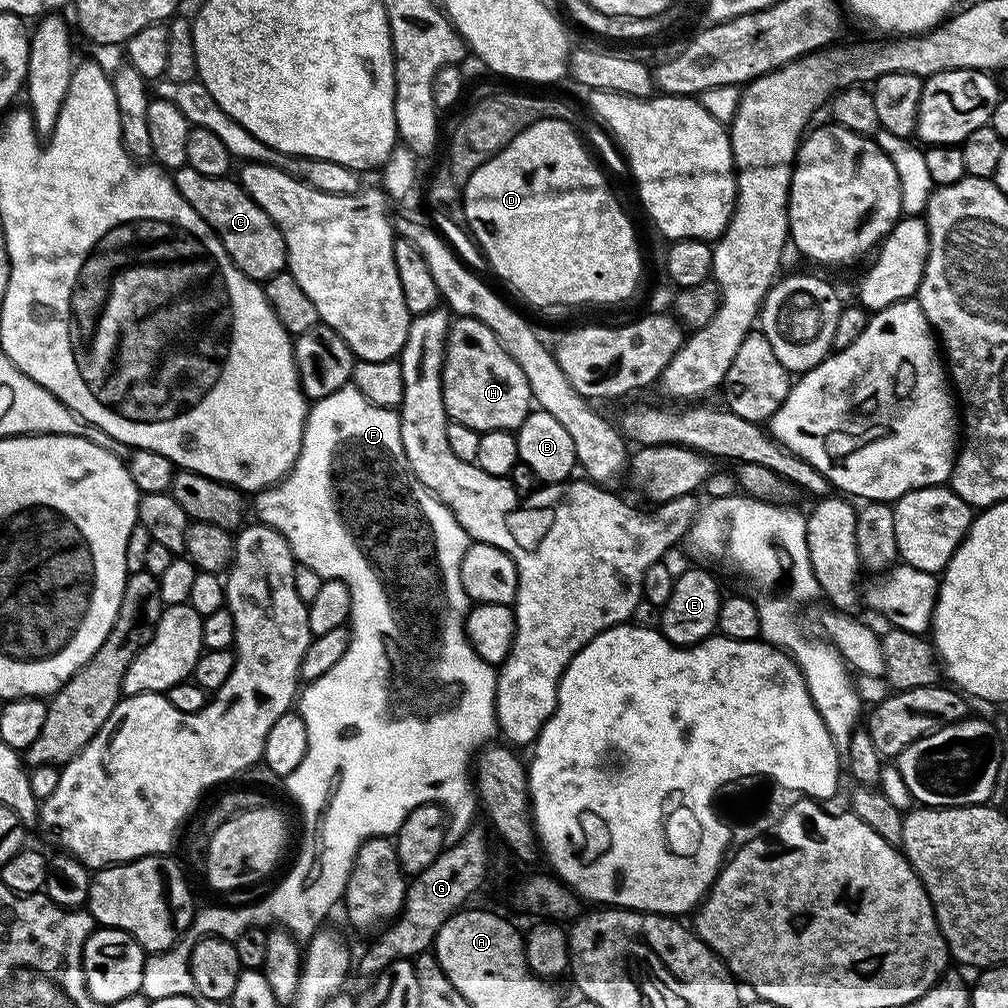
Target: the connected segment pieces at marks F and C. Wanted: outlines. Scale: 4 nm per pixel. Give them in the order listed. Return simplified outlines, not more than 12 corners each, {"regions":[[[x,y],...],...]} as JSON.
{"regions":[[[355,386],[259,523],[350,590],[299,693],[304,845],[237,933],[321,931],[358,850],[473,823],[497,669],[470,537]],[[175,169],[176,189],[234,266],[285,271],[278,226],[240,183]]]}

